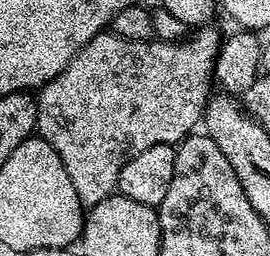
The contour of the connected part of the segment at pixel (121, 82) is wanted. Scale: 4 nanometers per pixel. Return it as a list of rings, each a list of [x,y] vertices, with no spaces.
[[[198,27],[189,35],[176,41],[163,41],[151,39],[148,41],[129,41],[123,37],[118,37],[112,31],[97,33],[95,37],[86,44],[80,52],[60,71],[58,75],[51,79],[48,84],[41,86],[37,90],[36,100],[38,102],[38,128],[37,136],[44,138],[51,147],[60,155],[60,163],[64,163],[64,171],[68,171],[68,179],[72,179],[72,187],[76,187],[76,195],[82,201],[83,206],[89,207],[100,203],[104,198],[111,196],[115,192],[120,175],[120,167],[129,157],[135,157],[140,151],[148,151],[148,147],[157,145],[177,146],[186,140],[187,136],[193,134],[199,128],[203,120],[203,113],[207,110],[207,104],[211,100],[210,85],[214,81],[214,64],[218,58],[220,48],[220,36],[211,27]]]

